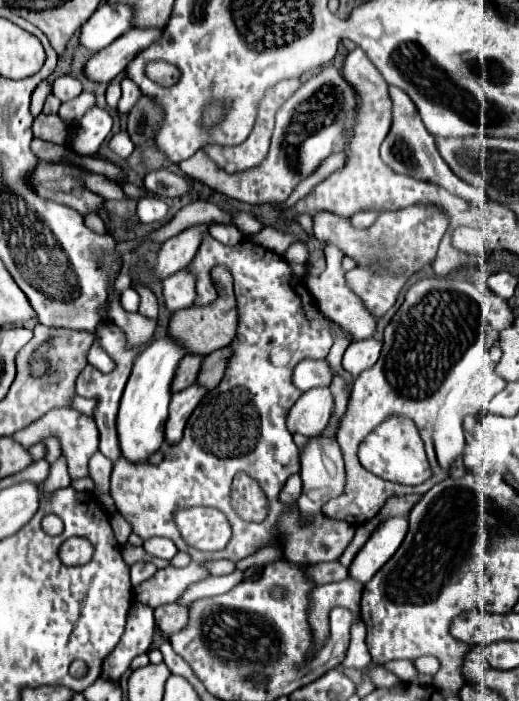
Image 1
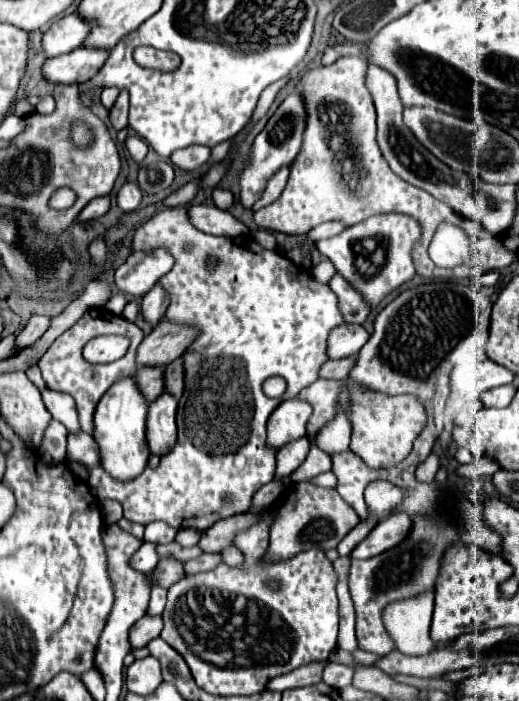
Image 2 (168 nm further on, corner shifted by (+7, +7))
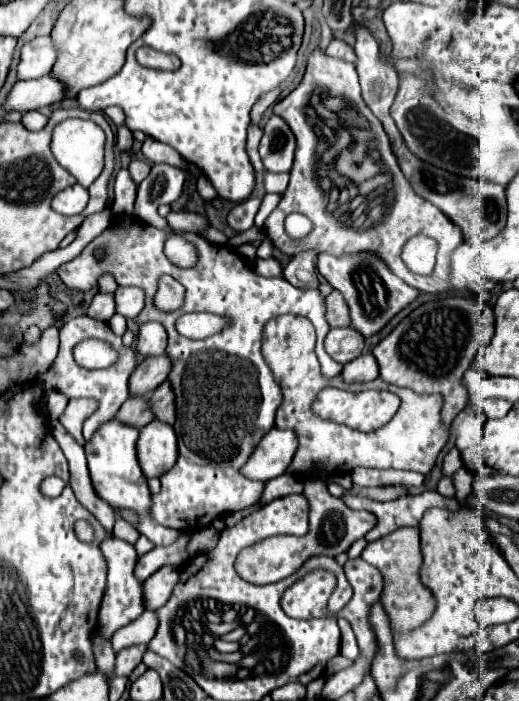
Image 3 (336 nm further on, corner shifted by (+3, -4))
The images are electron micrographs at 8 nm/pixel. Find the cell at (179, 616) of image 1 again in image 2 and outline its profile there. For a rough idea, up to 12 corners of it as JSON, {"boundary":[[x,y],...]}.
{"boundary":[[142,617],[130,629],[132,649],[146,647],[162,629],[160,617]]}

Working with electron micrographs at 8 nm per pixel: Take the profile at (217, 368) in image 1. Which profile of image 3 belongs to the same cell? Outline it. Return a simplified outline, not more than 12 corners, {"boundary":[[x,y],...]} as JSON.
{"boundary":[[166,380],[154,394],[158,420],[174,424],[172,384]]}

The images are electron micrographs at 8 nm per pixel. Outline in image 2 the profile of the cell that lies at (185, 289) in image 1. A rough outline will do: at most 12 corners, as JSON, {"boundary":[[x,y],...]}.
{"boundary":[[154,285],[140,303],[140,315],[150,325],[164,319],[168,295]]}

